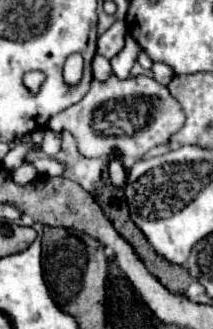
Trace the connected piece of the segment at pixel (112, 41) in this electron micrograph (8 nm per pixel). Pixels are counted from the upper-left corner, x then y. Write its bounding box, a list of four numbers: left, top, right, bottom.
[97,19,127,59]

